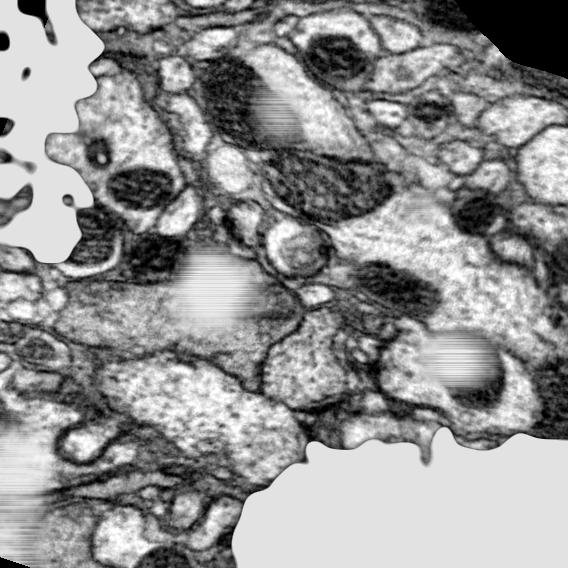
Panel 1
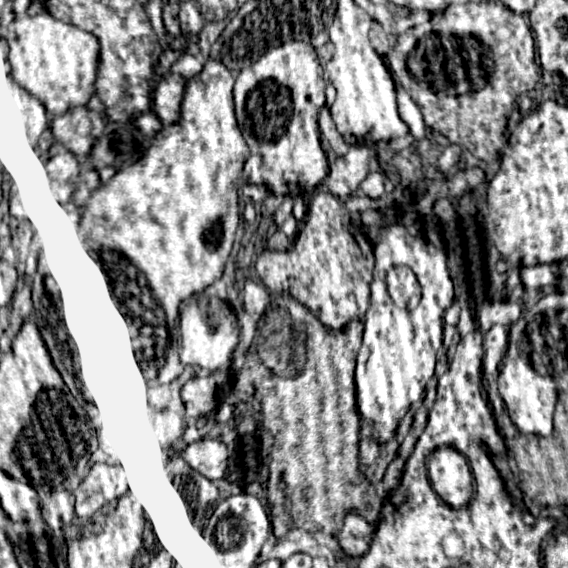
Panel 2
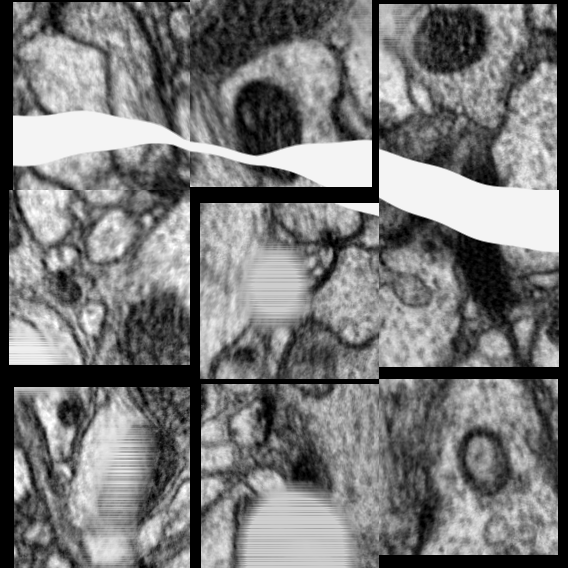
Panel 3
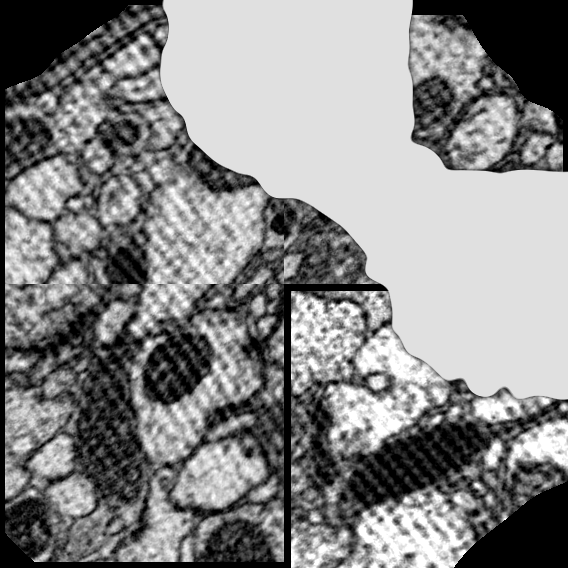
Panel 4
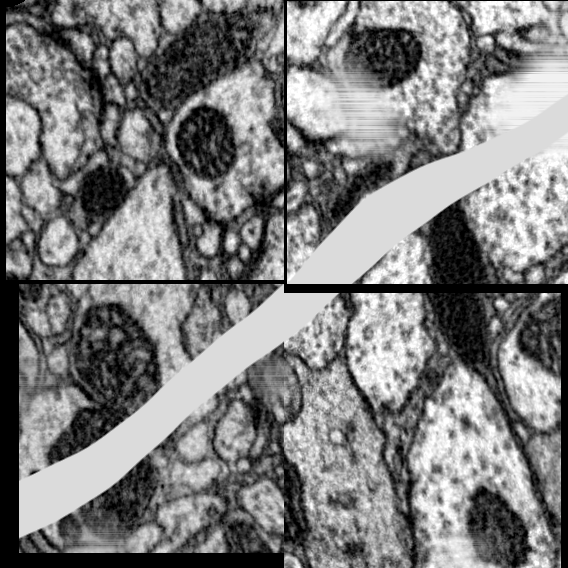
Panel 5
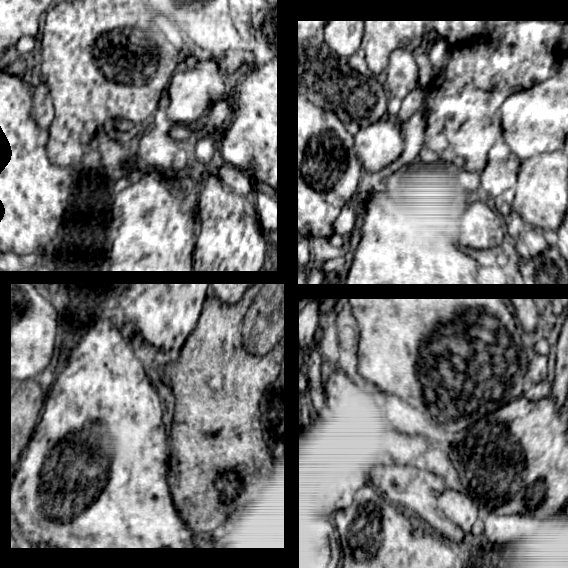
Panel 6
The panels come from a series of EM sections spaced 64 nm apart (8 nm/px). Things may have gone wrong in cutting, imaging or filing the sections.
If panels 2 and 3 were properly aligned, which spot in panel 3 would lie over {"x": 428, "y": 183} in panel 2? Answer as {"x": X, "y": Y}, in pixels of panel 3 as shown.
{"x": 440, "y": 158}

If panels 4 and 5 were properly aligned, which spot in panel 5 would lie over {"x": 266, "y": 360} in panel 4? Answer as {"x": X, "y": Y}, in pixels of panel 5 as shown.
{"x": 278, "y": 203}

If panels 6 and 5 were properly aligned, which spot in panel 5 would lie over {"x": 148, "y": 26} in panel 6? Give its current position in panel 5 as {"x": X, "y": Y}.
{"x": 353, "y": 31}

